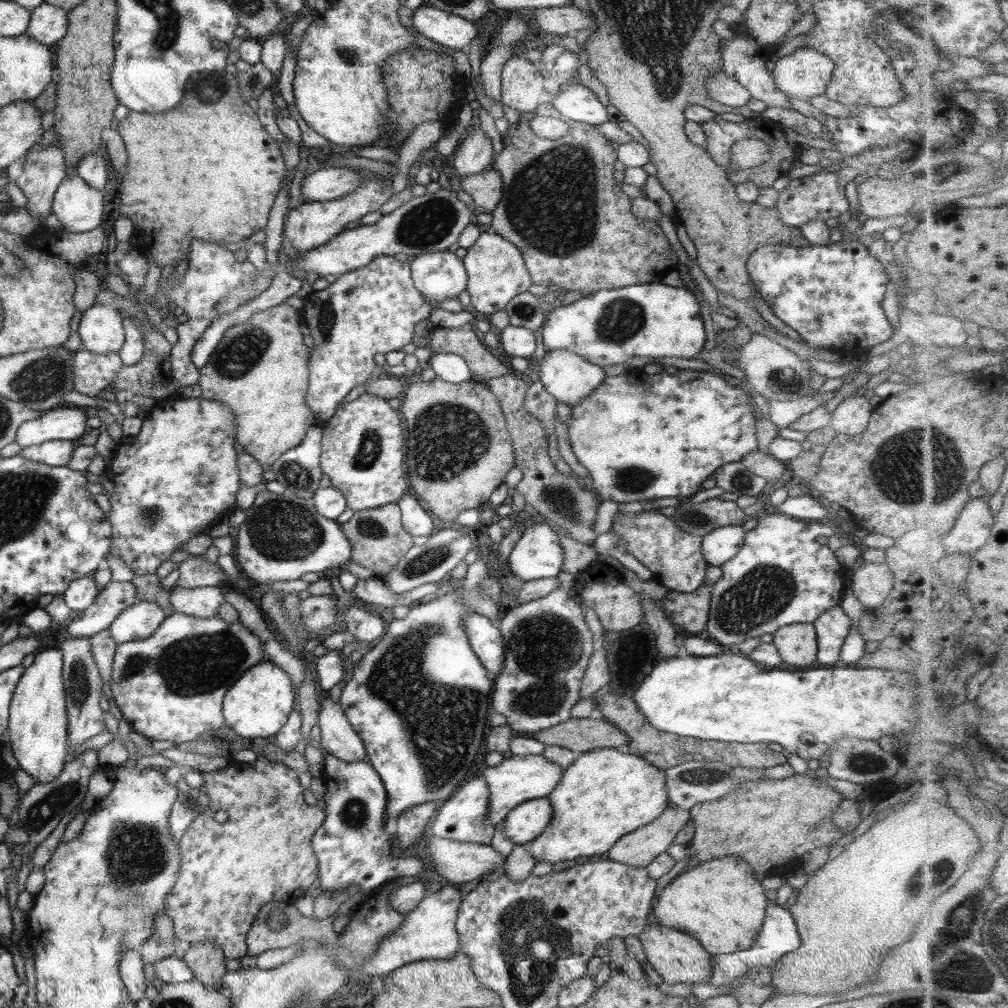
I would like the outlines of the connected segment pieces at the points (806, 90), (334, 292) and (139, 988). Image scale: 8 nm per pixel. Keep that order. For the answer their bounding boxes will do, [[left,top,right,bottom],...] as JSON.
[[773,47,835,101],[302,256,434,423],[120,949,149,1002]]

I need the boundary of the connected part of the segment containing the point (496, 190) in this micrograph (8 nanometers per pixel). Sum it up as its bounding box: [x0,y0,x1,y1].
[461,169,503,214]

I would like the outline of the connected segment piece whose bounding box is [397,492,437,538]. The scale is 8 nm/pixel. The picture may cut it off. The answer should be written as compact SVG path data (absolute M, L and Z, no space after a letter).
M406 492L397 505L401 508L401 521L408 534L411 534L413 538L429 537L432 534L432 528L437 521L427 509L420 505L416 496Z

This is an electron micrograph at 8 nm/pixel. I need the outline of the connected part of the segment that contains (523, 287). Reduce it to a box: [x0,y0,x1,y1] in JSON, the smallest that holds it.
[462,230,532,317]

